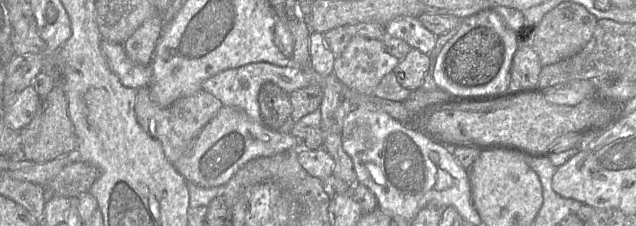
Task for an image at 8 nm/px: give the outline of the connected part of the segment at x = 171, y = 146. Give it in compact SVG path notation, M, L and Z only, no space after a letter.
M145 86L137 90L135 113L140 126L161 143L166 158L174 165L191 151L201 130L216 116L222 106L219 99L202 89L177 99L168 107L161 107L150 99L149 86Z

